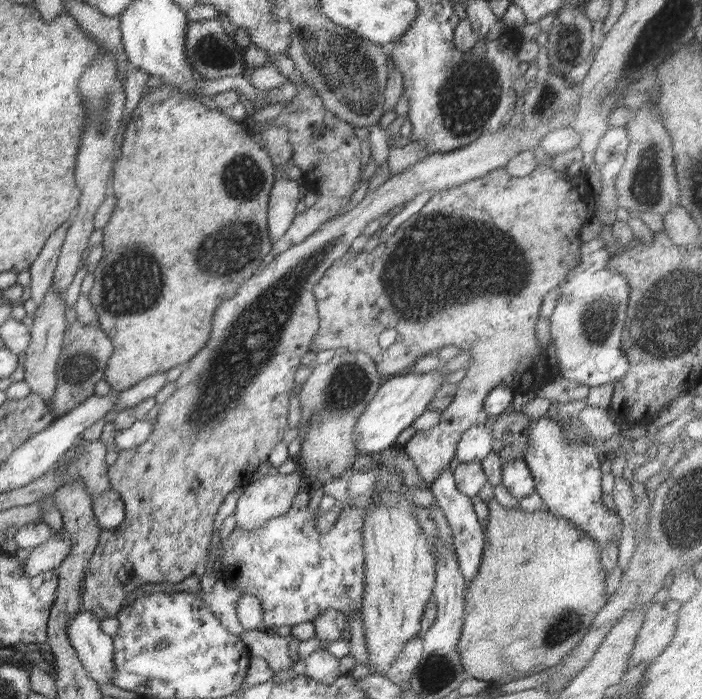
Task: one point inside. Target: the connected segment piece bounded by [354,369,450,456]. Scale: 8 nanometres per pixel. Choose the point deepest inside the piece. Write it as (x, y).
(400, 400)

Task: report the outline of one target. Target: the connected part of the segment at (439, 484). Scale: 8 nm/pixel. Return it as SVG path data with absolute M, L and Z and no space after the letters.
M444 469L436 479L430 483L430 488L442 512L447 518L448 524L451 528L451 536L453 537L453 546L456 550L456 558L460 567L460 571L466 579L466 584L472 581L472 577L478 573L478 567L482 560L482 551L484 545L484 534L482 524L478 522L476 512L472 506L472 497L466 496L456 486L454 480L454 473L450 469Z

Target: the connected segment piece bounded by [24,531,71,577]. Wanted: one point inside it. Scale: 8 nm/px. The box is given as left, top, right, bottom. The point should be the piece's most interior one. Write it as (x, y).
(49, 555)

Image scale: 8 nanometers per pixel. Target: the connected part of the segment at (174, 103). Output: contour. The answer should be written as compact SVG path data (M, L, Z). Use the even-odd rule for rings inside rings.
M168 86L152 90L143 95L131 114L130 121L124 130L124 140L120 150L120 158L113 166L116 178L112 180L114 182L112 188L118 200L116 200L110 222L103 228L103 256L93 273L96 278L89 294L89 302L96 310L98 322L114 345L114 350L104 370L104 380L115 393L127 390L128 387L152 374L165 373L179 364L187 363L196 356L198 351L204 348L212 332L214 310L224 300L236 294L238 286L254 274L262 258L266 257L273 247L272 238L268 234L267 210L270 190L274 186L274 164L268 152L252 139L252 134L246 129L245 123L234 121L228 112L223 112L212 104L200 102L194 95L183 93L178 88ZM226 164L228 164L228 194L226 194L226 184L224 184Z

